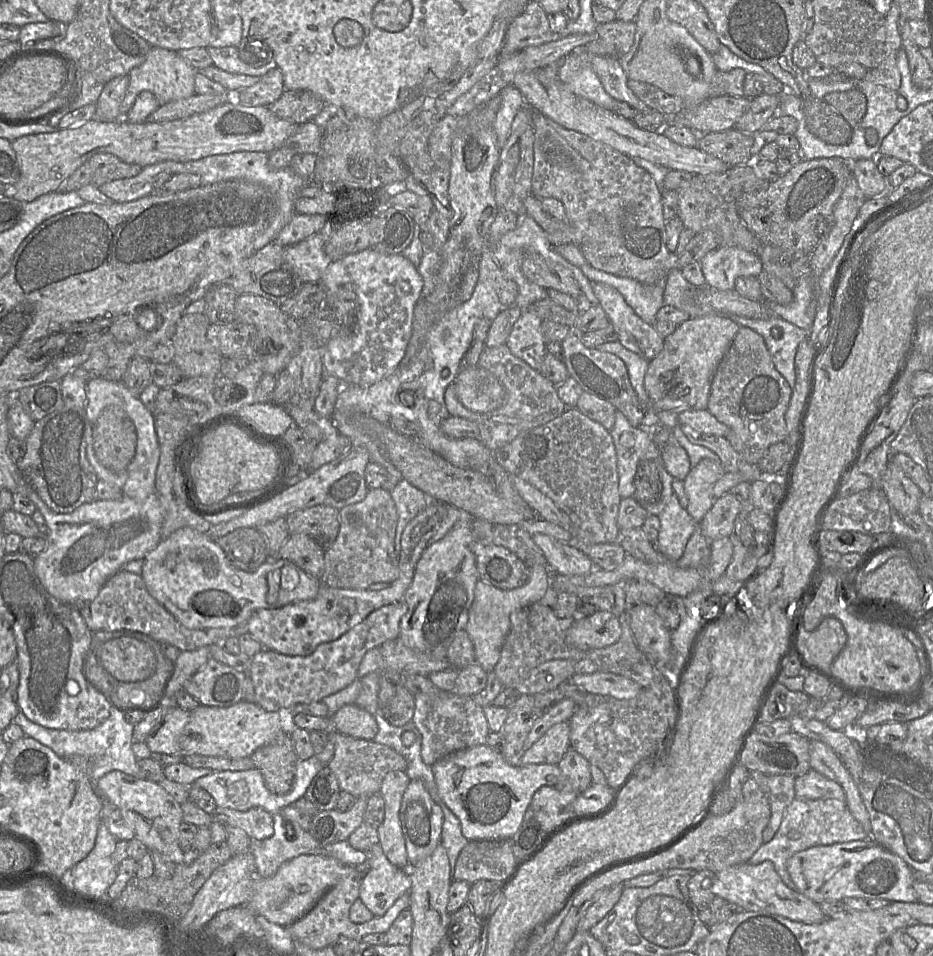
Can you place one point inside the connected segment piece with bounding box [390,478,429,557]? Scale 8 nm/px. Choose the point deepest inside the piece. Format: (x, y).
(410, 501)

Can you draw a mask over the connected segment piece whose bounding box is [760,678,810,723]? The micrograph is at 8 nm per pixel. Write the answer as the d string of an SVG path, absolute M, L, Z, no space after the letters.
M775 678L770 685L769 699L761 711L760 722L770 723L798 716L809 700L810 697L804 691L791 691Z

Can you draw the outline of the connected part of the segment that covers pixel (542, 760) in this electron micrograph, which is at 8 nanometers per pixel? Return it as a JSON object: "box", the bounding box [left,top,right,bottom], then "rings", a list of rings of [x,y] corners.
{"box":[521,723,570,765],"rings":[[[570,723],[553,725],[521,757],[521,765],[558,764],[570,747]]]}

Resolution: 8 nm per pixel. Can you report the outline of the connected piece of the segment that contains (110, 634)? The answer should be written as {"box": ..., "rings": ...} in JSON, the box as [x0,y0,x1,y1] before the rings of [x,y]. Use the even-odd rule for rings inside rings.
{"box":[84,630,174,711],"rings":[[[97,630],[92,632],[91,648],[84,661],[84,675],[86,679],[101,693],[108,697],[112,706],[121,710],[142,709],[149,711],[163,702],[163,695],[166,685],[172,675],[174,662],[171,661],[162,651],[161,644],[150,636],[134,630],[106,631]],[[122,636],[133,637],[148,644],[156,657],[156,670],[154,674],[146,680],[140,682],[119,682],[109,674],[99,661],[99,648],[110,639]]]}

